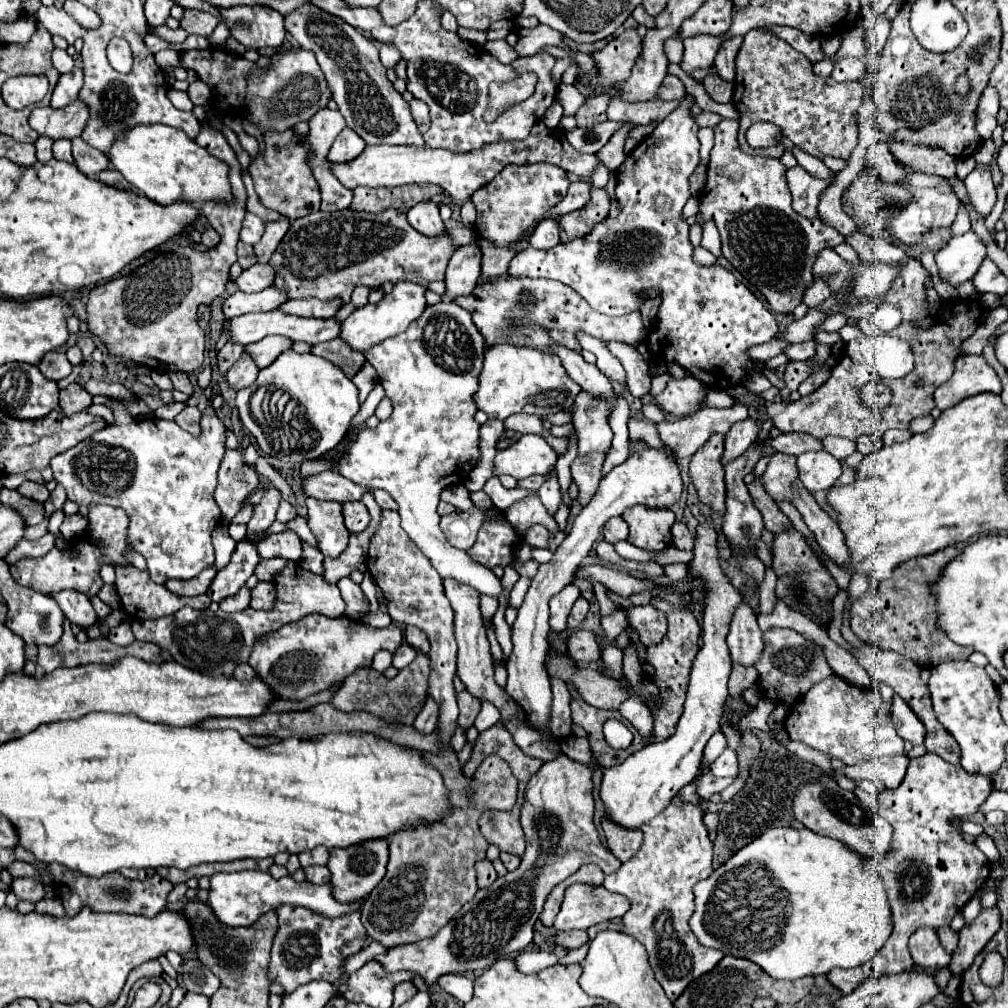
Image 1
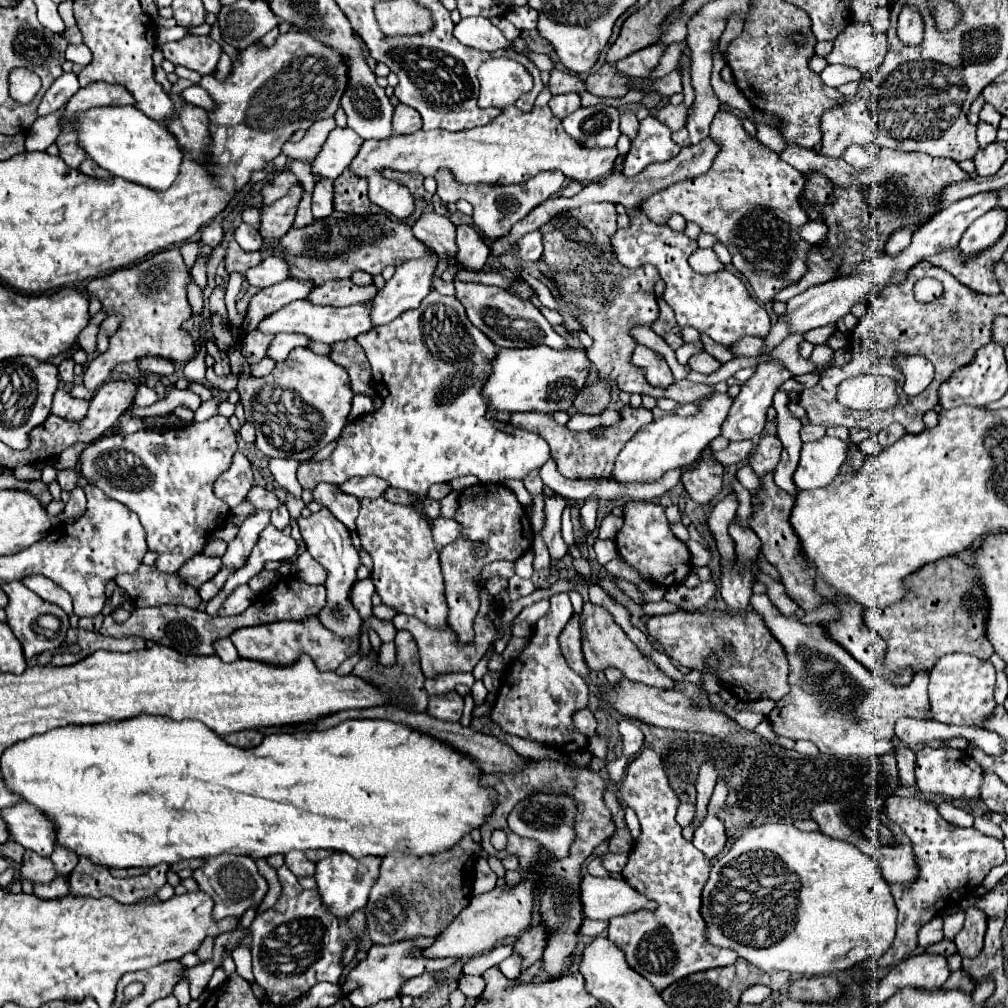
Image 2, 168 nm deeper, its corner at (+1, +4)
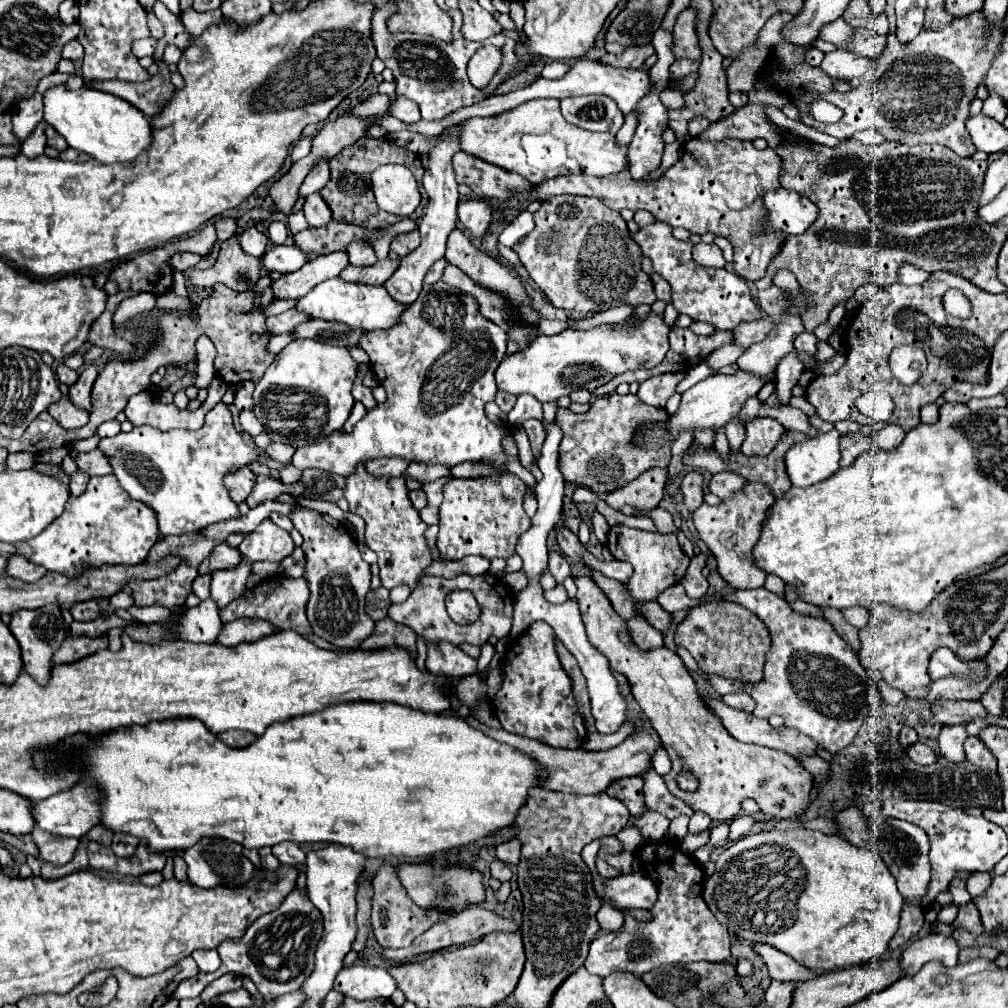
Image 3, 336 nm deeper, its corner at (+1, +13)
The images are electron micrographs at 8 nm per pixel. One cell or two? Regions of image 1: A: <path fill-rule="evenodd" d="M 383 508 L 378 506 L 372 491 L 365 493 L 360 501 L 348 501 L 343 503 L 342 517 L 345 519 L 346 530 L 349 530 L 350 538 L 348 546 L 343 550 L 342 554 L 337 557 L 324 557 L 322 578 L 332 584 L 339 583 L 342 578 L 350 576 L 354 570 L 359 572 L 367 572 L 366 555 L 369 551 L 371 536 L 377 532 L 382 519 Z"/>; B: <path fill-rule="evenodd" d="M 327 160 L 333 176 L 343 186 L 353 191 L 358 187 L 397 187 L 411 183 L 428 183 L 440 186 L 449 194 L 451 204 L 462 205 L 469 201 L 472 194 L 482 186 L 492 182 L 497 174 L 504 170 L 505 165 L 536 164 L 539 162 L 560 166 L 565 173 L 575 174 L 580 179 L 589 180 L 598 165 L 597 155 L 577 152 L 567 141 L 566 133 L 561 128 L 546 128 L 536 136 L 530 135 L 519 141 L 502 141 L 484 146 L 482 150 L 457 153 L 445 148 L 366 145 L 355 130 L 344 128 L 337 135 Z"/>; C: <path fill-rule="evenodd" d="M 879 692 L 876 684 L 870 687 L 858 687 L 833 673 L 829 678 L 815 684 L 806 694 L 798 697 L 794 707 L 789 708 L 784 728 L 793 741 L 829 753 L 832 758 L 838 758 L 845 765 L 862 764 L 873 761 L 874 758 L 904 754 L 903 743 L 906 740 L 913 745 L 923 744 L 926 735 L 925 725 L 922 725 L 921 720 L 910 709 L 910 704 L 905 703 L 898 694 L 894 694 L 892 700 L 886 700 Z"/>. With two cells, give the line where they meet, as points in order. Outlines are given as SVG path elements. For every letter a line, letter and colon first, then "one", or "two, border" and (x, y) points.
A: two, border (359, 501), (367, 508), (370, 520), (361, 531), (350, 533)
B: two, border (366, 145), (356, 158), (345, 162), (330, 163)
C: two, border (891, 700), (890, 718), (896, 732), (904, 740)

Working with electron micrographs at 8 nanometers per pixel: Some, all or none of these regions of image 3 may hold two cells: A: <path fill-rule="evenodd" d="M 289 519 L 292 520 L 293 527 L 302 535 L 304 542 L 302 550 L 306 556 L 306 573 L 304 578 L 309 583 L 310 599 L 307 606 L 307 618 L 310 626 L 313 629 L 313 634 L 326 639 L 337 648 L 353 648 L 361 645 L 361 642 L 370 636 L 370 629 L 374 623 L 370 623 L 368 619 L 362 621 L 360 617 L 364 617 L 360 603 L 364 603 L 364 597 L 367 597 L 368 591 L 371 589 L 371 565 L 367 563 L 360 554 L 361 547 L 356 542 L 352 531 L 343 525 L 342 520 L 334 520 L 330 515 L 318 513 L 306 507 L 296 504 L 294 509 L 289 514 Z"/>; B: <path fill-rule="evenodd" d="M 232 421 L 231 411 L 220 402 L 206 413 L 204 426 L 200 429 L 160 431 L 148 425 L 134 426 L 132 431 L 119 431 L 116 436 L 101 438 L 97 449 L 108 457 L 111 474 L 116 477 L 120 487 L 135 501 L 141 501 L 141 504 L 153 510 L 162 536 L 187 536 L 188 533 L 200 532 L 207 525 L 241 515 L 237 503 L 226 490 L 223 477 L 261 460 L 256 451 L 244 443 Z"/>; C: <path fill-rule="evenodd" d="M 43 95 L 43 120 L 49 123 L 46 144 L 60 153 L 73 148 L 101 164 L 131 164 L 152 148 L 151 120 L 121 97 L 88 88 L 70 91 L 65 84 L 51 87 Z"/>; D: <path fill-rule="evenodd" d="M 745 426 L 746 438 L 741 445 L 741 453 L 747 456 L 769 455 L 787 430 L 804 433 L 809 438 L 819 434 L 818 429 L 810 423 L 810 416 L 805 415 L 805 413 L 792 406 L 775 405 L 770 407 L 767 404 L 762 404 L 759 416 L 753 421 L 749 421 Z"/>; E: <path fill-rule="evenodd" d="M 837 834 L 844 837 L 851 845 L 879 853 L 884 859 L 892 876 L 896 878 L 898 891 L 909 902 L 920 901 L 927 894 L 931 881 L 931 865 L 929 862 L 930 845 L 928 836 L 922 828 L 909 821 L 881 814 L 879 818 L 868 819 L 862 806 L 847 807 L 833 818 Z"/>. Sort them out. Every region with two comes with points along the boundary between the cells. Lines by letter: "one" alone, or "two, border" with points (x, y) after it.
A: one
B: one
C: two, border (49, 125), (55, 129), (69, 147)
D: two, border (759, 416), (772, 416), (786, 430)
E: one

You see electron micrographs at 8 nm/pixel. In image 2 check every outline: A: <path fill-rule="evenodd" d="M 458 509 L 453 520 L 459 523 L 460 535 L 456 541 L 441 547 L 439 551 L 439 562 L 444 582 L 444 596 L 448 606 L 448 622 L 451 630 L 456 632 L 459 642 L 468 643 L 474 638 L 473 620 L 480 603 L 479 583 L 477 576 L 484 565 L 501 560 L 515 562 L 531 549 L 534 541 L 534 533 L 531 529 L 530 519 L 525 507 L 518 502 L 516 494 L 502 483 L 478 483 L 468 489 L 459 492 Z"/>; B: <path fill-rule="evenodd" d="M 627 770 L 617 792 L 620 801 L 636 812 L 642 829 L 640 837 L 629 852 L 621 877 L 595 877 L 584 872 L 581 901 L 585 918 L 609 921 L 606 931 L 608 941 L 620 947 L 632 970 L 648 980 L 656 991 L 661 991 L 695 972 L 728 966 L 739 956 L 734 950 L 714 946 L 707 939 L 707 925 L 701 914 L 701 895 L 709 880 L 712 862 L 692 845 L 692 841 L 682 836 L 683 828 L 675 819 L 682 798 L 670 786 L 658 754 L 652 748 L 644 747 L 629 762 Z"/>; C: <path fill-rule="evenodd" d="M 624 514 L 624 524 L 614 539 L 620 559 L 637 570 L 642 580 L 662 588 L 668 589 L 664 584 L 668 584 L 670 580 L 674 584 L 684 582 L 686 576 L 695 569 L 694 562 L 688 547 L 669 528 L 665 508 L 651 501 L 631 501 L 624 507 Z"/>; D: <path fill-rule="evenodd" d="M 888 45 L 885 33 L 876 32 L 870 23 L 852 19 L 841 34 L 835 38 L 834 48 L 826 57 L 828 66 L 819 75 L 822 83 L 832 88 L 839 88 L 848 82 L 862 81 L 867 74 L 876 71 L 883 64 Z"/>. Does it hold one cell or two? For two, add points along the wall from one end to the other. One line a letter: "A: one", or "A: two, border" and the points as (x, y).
A: one
B: two, border (622, 876), (634, 889), (650, 898), (656, 907), (608, 920)
C: one
D: two, border (828, 64), (842, 63), (853, 66), (865, 76)

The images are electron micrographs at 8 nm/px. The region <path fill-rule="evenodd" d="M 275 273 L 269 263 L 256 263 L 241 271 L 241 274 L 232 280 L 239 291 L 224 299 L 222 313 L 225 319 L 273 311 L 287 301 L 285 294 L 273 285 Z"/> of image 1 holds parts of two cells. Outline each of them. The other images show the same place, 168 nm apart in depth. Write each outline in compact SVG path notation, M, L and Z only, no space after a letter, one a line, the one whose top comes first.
M254 264L241 271L241 274L232 281L240 292L255 293L272 286L275 278L275 269L268 264Z
M275 285L255 293L236 291L224 299L222 313L225 319L249 313L262 313L278 309L287 297Z

